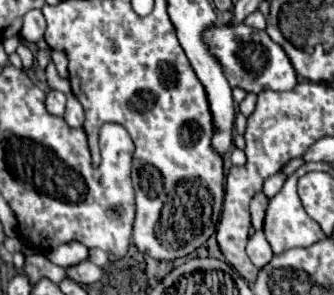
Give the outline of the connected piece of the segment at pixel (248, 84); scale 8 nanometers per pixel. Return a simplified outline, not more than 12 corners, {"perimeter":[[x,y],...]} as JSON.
{"perimeter":[[264,30],[204,32],[230,86],[292,90],[296,72]]}

